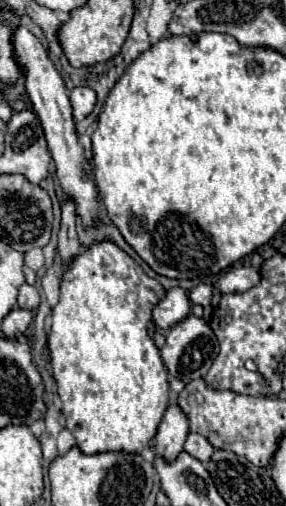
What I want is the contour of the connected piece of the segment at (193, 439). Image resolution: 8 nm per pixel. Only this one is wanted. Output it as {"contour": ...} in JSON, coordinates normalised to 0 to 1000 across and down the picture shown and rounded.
{"contour":[[[661,856],[654,872],[647,872],[647,891],[710,915],[724,915],[745,899],[738,875],[710,860],[689,860],[689,856]]]}

